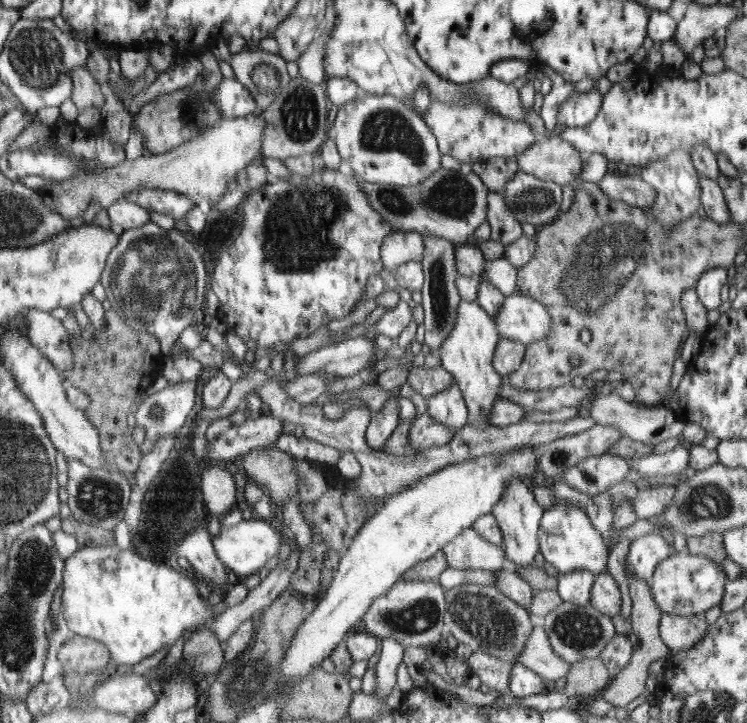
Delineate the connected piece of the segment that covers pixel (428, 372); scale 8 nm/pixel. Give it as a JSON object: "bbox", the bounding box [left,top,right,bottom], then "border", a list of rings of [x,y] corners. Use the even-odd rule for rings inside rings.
{"bbox":[407,367,457,399],"border":[[[411,367],[407,382],[413,390],[419,392],[423,397],[427,397],[428,399],[432,396],[436,396],[438,392],[448,390],[454,382],[457,382],[454,375],[443,368],[430,369]]]}

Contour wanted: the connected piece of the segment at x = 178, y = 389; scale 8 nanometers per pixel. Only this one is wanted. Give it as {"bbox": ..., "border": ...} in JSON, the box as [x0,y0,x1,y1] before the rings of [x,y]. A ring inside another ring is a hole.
{"bbox":[134,379,197,446],"border":[[[197,379],[171,383],[145,398],[135,411],[134,423],[146,430],[145,438],[155,446],[158,437],[176,434],[186,423],[196,400]]]}

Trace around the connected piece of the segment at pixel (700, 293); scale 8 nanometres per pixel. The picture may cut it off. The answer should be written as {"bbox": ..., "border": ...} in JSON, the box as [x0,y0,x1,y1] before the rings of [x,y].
{"bbox":[695,268,727,311],"border":[[[727,268],[708,269],[695,284],[695,292],[703,308],[713,311],[721,306],[727,295]]]}

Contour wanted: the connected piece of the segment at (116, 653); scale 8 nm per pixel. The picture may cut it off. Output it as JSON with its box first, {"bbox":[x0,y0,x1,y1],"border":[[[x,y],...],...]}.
{"bbox":[61,544,210,668],"border":[[[93,544],[80,547],[65,560],[63,582],[61,611],[66,626],[75,634],[106,644],[113,664],[119,668],[138,664],[162,647],[171,648],[180,636],[186,634],[190,638],[194,628],[198,631],[198,622],[210,616],[204,598],[198,596],[198,588],[183,570],[154,564],[131,548]]]}

